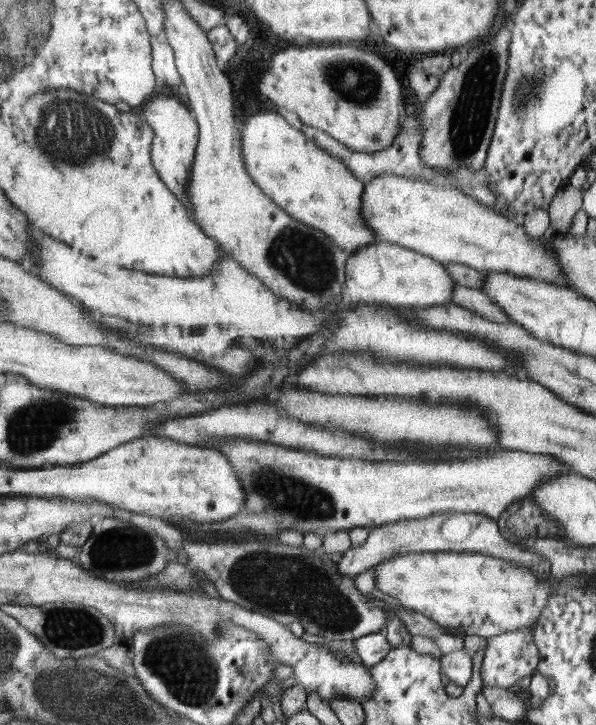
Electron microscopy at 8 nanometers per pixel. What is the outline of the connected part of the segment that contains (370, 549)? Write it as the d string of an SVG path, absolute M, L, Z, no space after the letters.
M454 511L436 512L426 518L400 520L371 528L368 538L360 547L351 547L341 556L340 572L356 577L372 570L380 562L414 552L472 552L515 562L521 567L536 568L542 556L525 550L498 531L497 520L486 515Z

